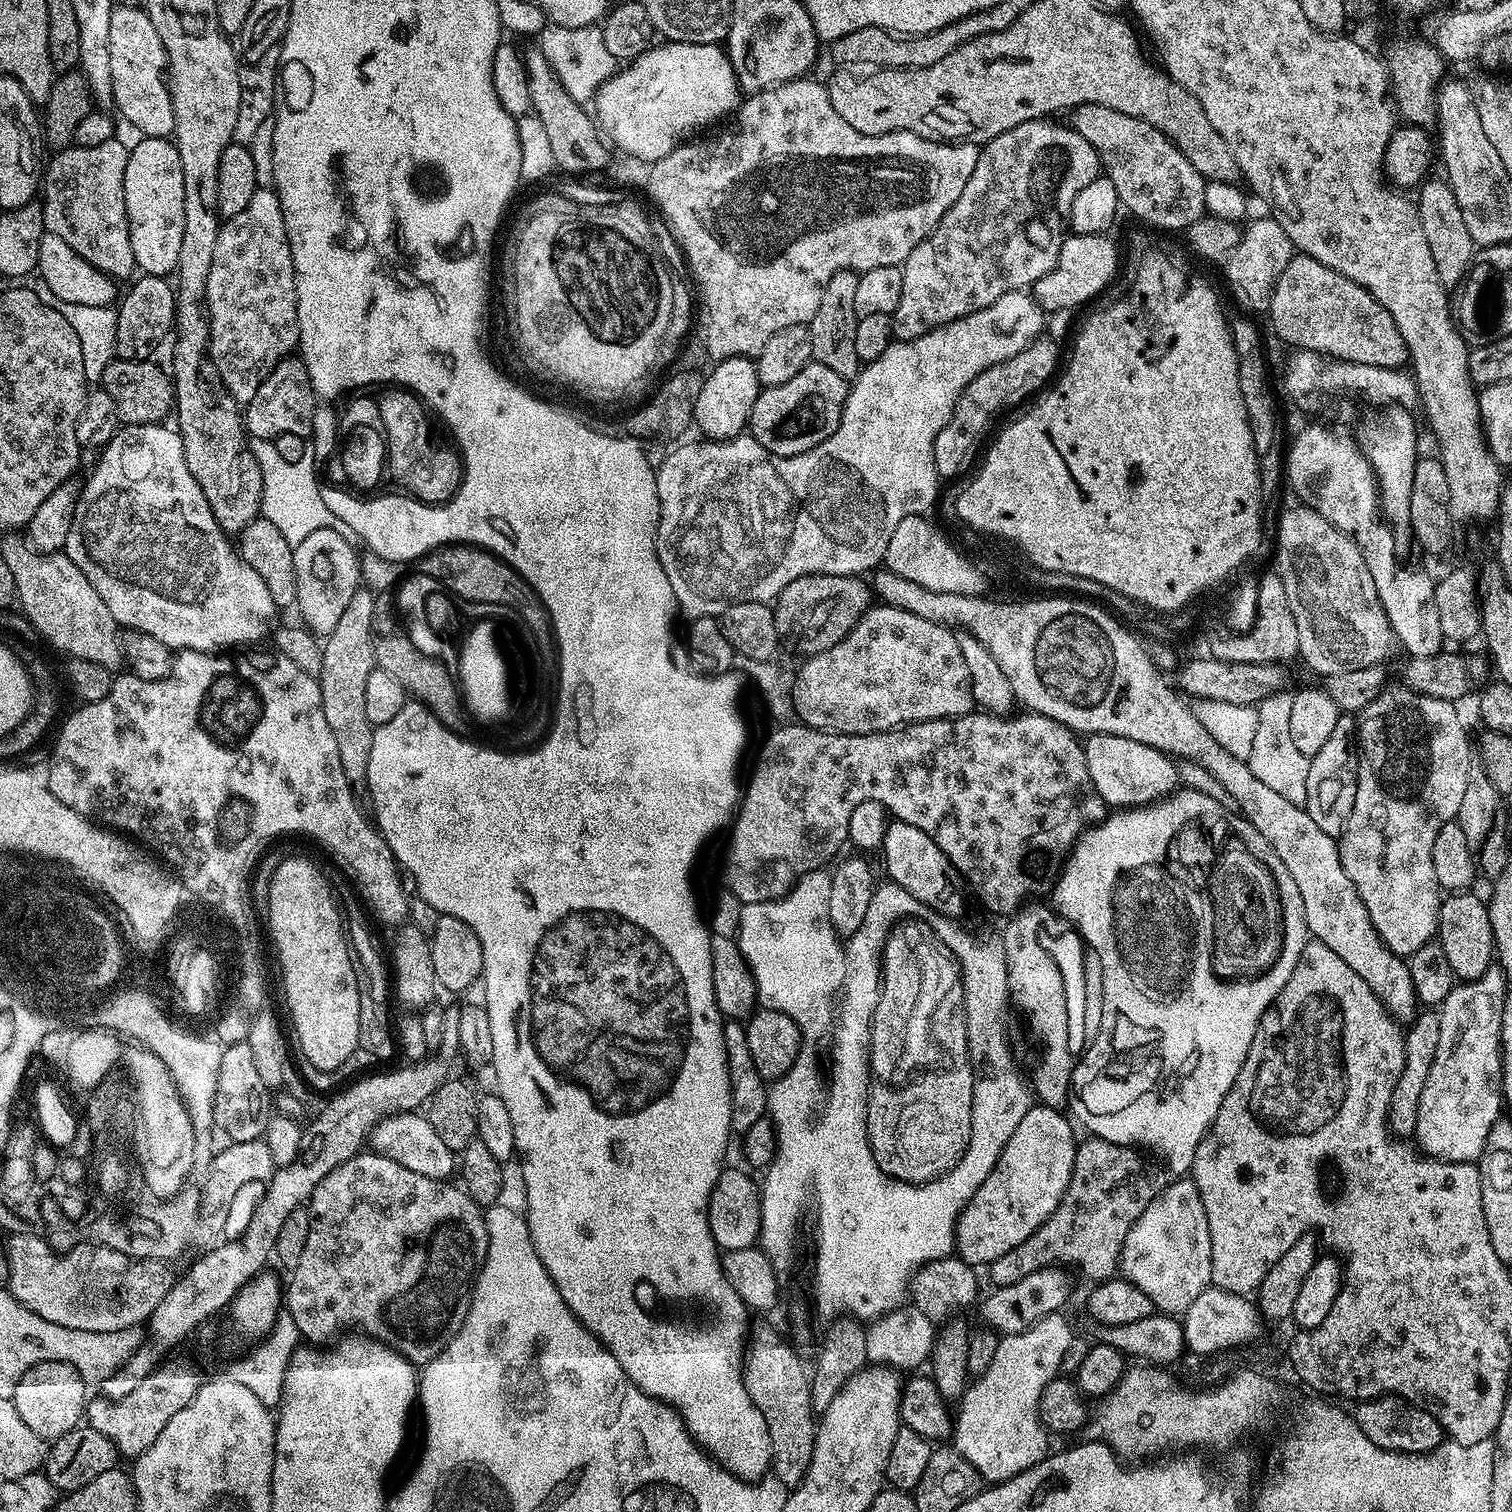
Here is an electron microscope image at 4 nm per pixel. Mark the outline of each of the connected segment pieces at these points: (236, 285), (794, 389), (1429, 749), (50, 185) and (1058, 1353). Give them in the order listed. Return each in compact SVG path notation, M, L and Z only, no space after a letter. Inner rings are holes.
M257 188L254 198L250 198L250 203L246 205L246 210L227 217L221 223L218 230L218 242L214 242L214 258L210 258L210 274L206 274L206 290L204 291L204 303L208 314L208 350L226 386L226 390L234 397L236 403L247 406L258 394L258 386L282 362L287 356L293 355L297 351L300 342L300 331L298 330L298 310L296 309L296 275L294 274L294 258L290 254L290 242L286 234L286 222L282 218L282 206L278 202L275 191L272 188Z
M809 362L790 381L765 387L754 402L747 431L766 450L779 456L797 456L830 438L838 430L850 384L830 366Z
M1387 686L1358 716L1358 755L1360 757L1358 786L1354 798L1354 810L1346 822L1343 834L1338 837L1342 870L1346 870L1346 878L1354 882L1354 890L1358 890L1358 898L1362 898L1362 906L1366 906L1370 914L1370 922L1374 922L1374 930L1382 938L1384 945L1395 956L1401 958L1411 958L1422 945L1429 943L1436 936L1442 889L1434 876L1431 851L1434 849L1434 840L1442 826L1459 817L1462 797L1466 795L1468 777L1474 771L1474 744L1473 741L1472 744L1468 741L1468 732L1464 729L1464 724L1460 721L1460 712L1456 708L1459 707L1451 700L1428 697L1424 693L1415 692L1414 689L1405 686L1398 686L1398 688Z
M120 138L102 142L102 146L69 146L57 151L42 172L44 231L58 234L74 254L116 282L127 281L137 271L134 250L130 250L124 197L129 151L129 145Z
M1047 1316L1018 1334L1003 1337L986 1374L959 1401L960 1413L954 1416L954 1447L974 1466L981 1481L1011 1480L1049 1455L1050 1436L1040 1423L1040 1399L1044 1387L1057 1379L1056 1371L1072 1340L1072 1328L1062 1317Z

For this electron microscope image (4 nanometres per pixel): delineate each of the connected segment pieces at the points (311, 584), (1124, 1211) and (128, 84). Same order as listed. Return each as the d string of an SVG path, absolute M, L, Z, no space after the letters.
M314 530L310 538L293 547L294 578L298 582L295 611L313 633L327 634L338 626L350 598L362 587L357 549L334 530Z
M1094 1135L1087 1139L1077 1143L1074 1170L1063 1202L1026 1242L1014 1246L1014 1250L1006 1250L1002 1258L992 1261L993 1285L1010 1286L1022 1282L1026 1274L1034 1274L1036 1270L1068 1264L1073 1264L1091 1282L1111 1280L1117 1275L1126 1234L1130 1234L1142 1210L1164 1191L1166 1172L1159 1163L1145 1158L1129 1145L1106 1142Z
M113 7L110 14L110 69L113 79L113 105L124 115L128 124L140 131L141 137L172 136L174 130L174 106L168 93L166 69L168 59L154 30L154 22L143 7Z

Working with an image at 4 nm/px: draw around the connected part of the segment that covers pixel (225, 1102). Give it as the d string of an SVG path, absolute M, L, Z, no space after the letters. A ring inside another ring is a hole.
M247 1042L227 1045L221 1051L220 1070L216 1077L215 1127L217 1129L220 1127L233 1144L242 1142L252 1144L255 1140L261 1139L270 1119L268 1096L270 1089L262 1084Z

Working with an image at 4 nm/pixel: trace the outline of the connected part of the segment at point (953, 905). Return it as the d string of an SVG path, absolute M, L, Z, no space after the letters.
M893 819L884 831L883 852L884 868L888 871L887 879L891 883L902 886L906 894L914 894L914 898L918 898L925 909L933 908L940 916L960 918L964 912L965 889L950 861L942 854L942 850L938 850L938 842L934 842L926 830L918 830L918 826Z

